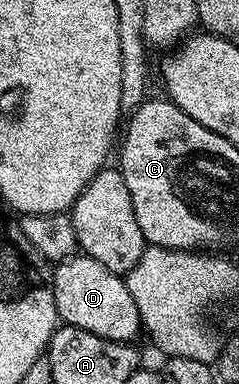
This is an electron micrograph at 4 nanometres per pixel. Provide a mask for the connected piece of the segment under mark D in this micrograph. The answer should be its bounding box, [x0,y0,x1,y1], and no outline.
[52,256,143,342]

